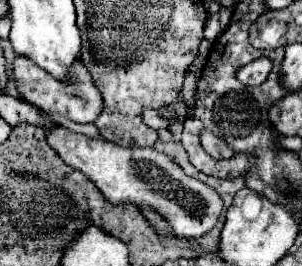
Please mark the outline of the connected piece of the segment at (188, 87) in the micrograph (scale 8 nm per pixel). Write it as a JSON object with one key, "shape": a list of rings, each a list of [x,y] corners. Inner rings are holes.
{"shape":[[[186,74],[186,82],[184,82],[182,90],[180,90],[182,98],[186,100],[186,104],[190,104],[190,102],[192,102],[192,94],[194,94],[194,90],[196,90],[196,78],[194,78],[194,76],[190,76],[190,74]]]}

